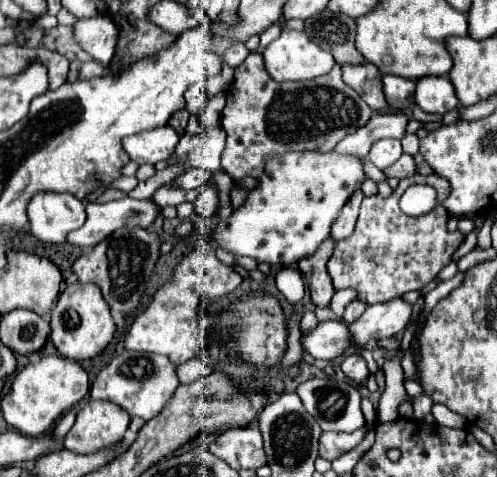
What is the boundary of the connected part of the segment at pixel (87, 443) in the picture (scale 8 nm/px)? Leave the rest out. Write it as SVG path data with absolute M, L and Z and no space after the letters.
M90 399L76 413L76 423L68 431L64 447L80 455L90 455L100 449L112 447L124 437L128 423L128 411L122 411L122 407L118 407L116 403Z

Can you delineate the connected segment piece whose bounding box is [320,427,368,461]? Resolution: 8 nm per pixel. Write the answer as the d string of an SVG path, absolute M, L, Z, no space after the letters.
M360 427L358 431L352 433L338 433L338 431L324 431L320 437L320 457L326 461L334 461L342 453L354 449L364 437L368 429Z

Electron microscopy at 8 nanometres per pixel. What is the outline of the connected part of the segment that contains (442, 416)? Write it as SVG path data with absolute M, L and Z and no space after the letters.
M434 405L432 407L432 417L438 425L446 425L446 427L466 427L466 419L462 419L460 415L454 415L454 411L442 407L442 405Z

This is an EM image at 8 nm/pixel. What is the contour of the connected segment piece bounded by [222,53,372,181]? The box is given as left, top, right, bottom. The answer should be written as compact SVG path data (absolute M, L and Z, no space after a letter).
M250 53L234 69L234 85L222 109L222 129L226 131L226 149L222 169L234 179L258 177L266 169L266 159L288 151L332 151L350 131L366 125L372 109L364 99L342 81L336 63L328 75L308 81L274 83L266 75L262 55Z

